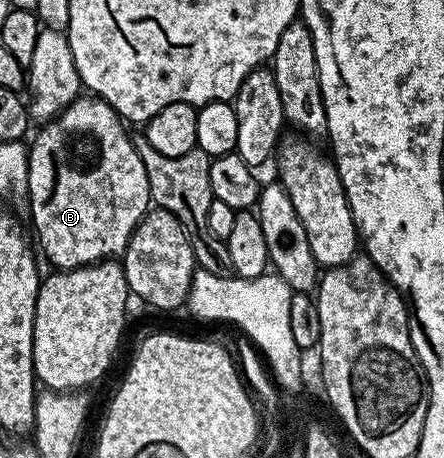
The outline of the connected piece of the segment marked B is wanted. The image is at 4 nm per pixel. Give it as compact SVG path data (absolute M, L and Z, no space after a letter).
M98 97L74 99L60 115L42 124L29 147L29 181L26 202L31 202L31 223L39 238L38 250L52 263L52 268L72 271L93 263L122 256L133 229L152 206L149 177L135 148L124 120L107 102Z

